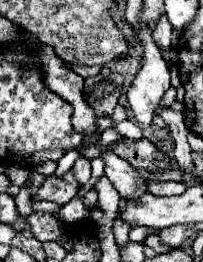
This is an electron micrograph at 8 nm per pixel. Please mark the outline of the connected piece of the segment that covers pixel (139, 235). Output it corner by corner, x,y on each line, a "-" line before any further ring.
133,227
131,233
129,233
129,239
131,239
133,243
145,243
145,239
147,239
149,235
159,235
159,231
149,229
149,227

